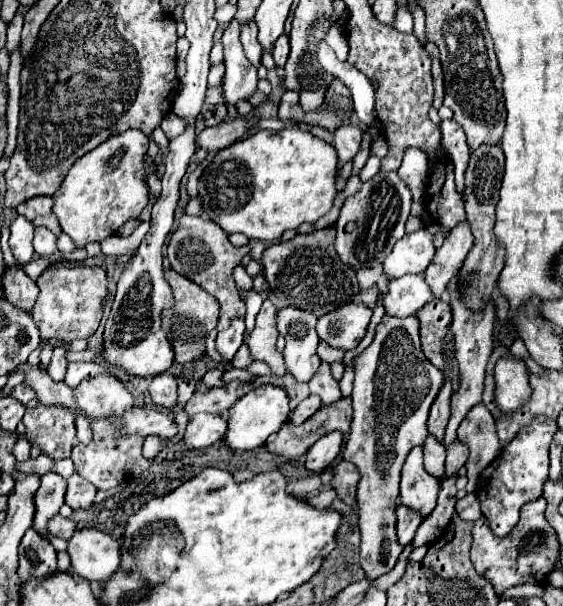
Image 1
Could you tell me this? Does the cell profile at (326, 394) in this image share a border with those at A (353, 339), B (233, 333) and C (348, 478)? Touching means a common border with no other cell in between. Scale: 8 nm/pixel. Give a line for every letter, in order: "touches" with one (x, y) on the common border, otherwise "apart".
A: apart
B: apart
C: apart

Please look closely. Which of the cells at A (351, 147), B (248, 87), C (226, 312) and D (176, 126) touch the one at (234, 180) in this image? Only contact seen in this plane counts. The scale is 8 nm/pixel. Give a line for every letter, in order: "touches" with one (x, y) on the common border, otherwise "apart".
A: touches (336, 151)
B: apart
C: touches (217, 224)
D: apart

